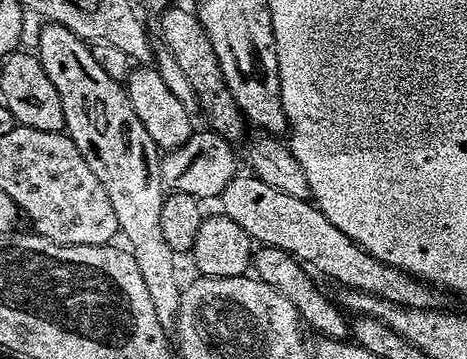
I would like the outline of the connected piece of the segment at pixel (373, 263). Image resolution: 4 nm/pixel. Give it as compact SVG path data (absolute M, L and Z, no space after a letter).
M237 173L224 187L219 203L223 205L224 216L243 227L258 244L287 251L318 274L326 273L339 281L343 287L374 293L376 297L408 309L435 309L442 304L440 288L372 257L359 243L339 231L339 227L335 227L335 223L331 223L331 219L327 219L312 200L295 199L295 195L279 191L254 174Z

